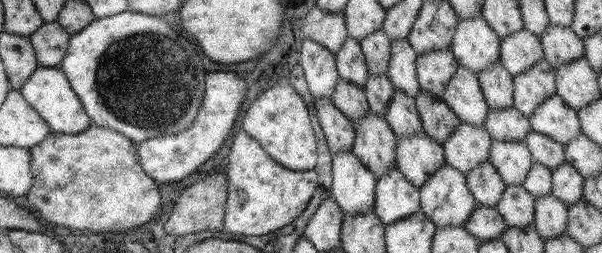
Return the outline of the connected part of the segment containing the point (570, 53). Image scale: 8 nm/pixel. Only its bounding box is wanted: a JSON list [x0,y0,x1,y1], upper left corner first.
[540,26,584,69]

